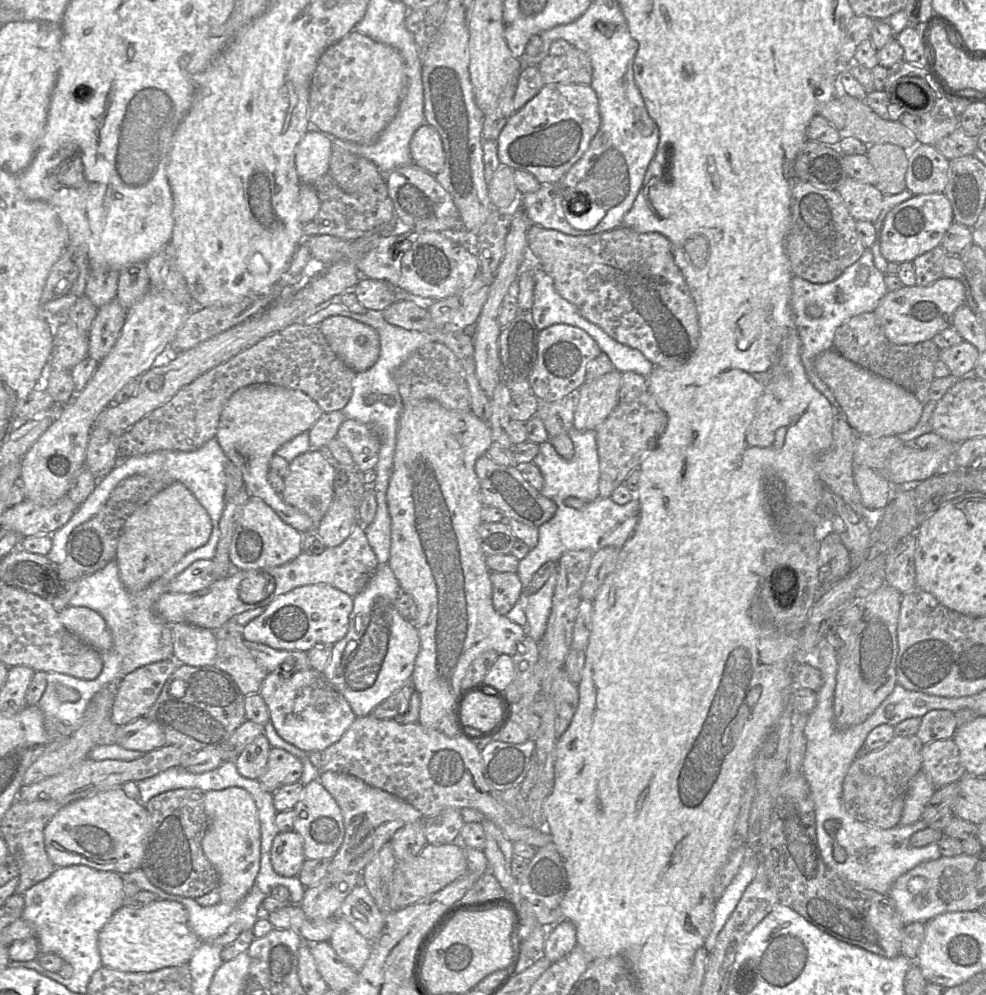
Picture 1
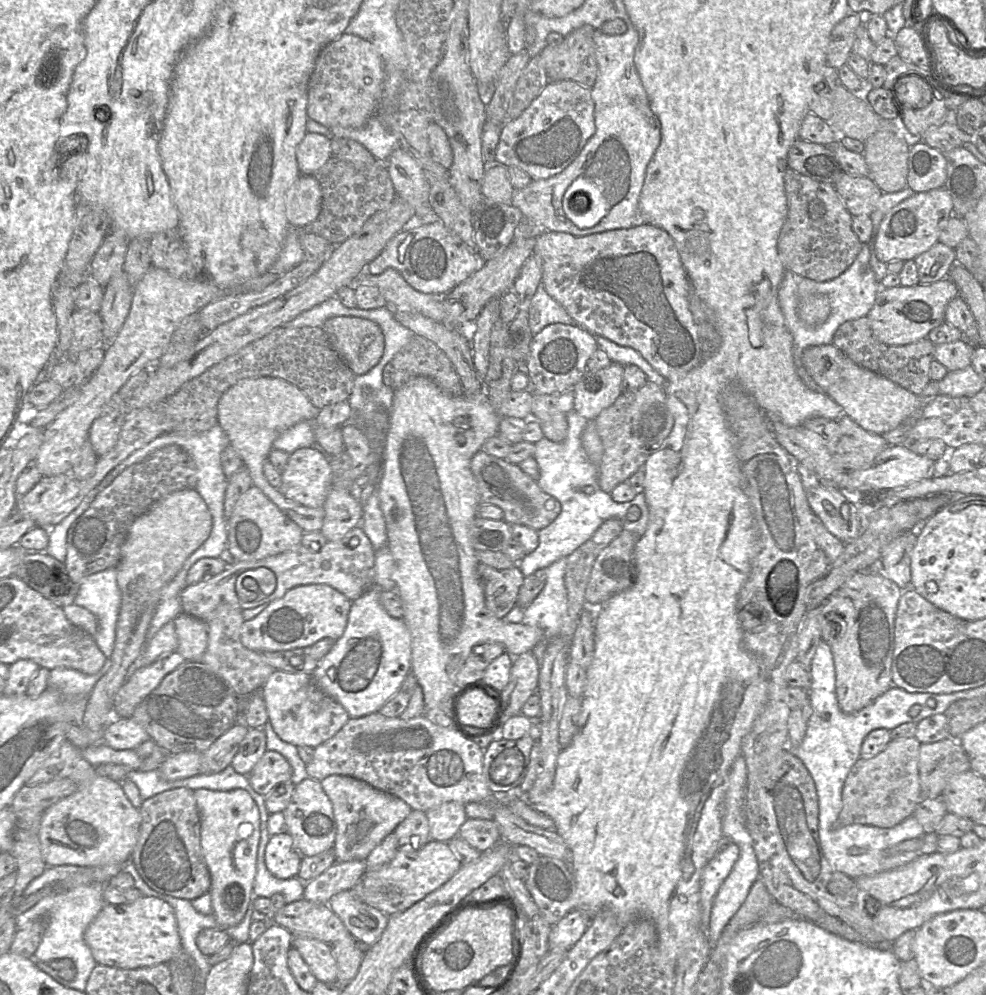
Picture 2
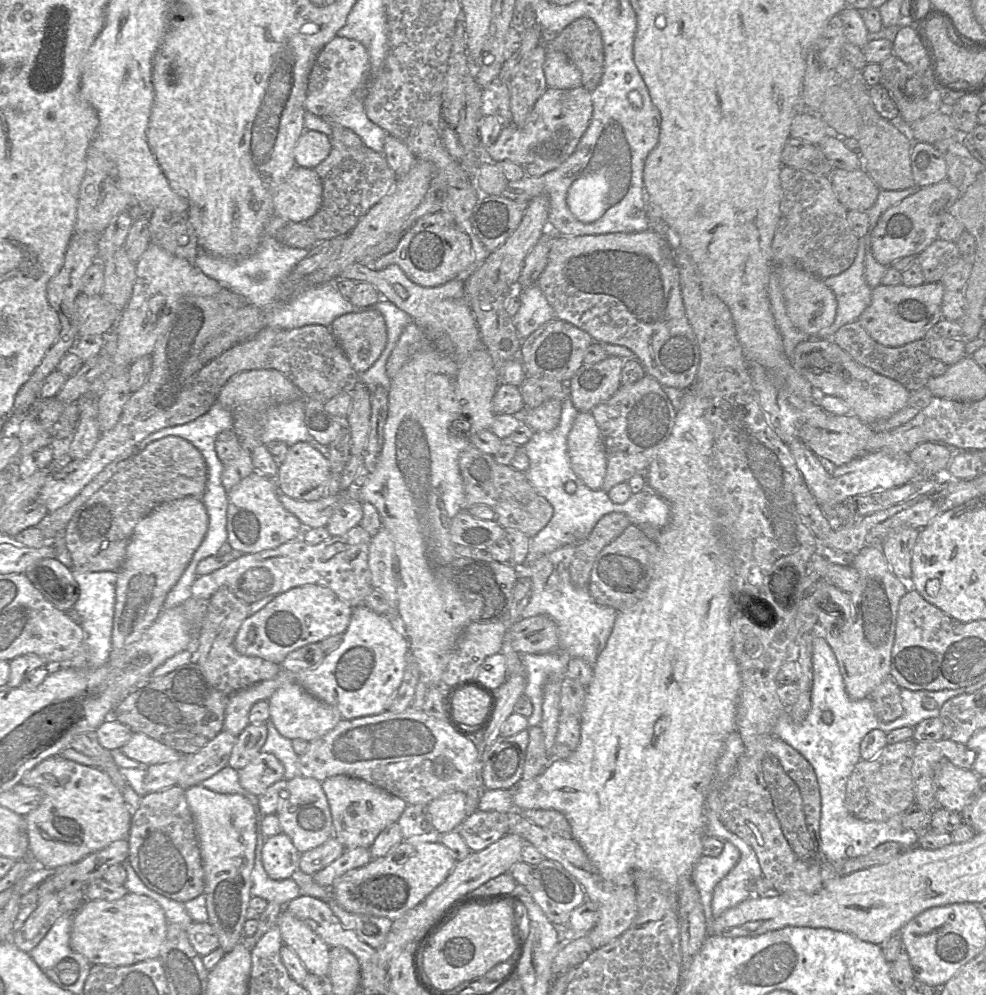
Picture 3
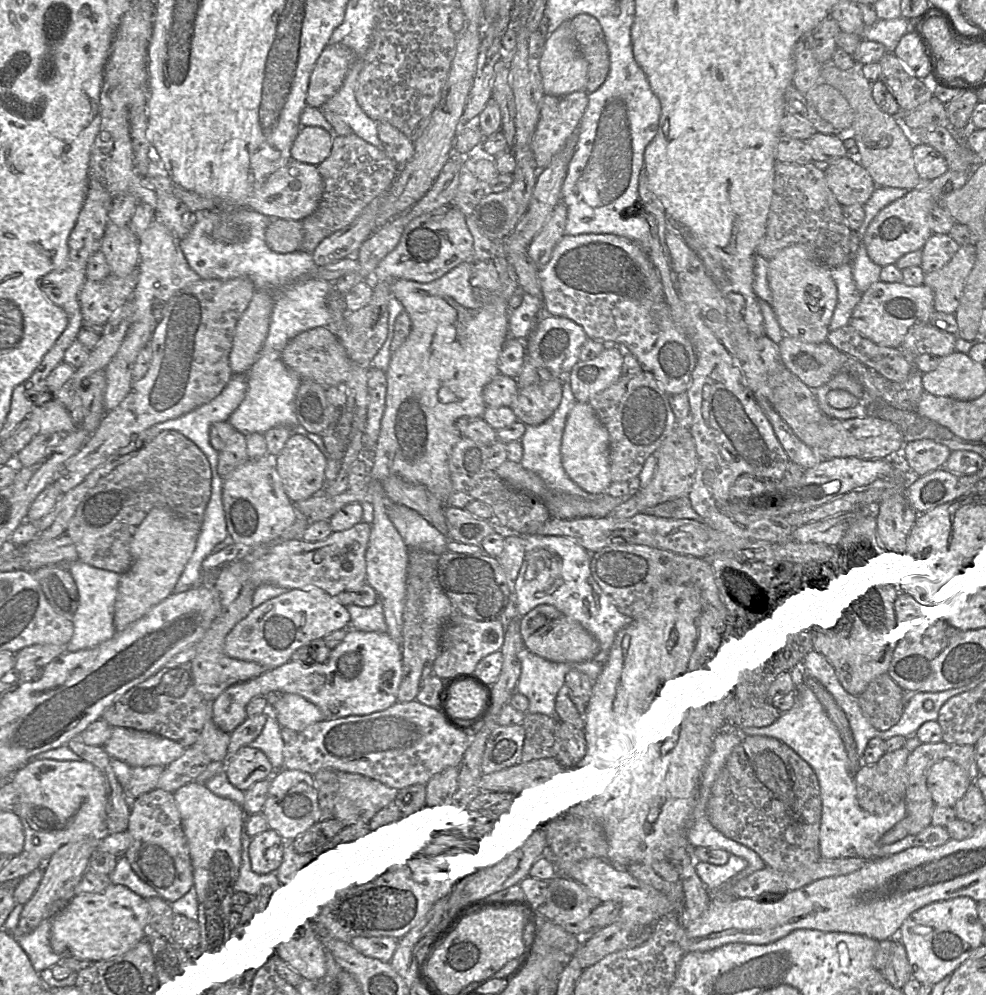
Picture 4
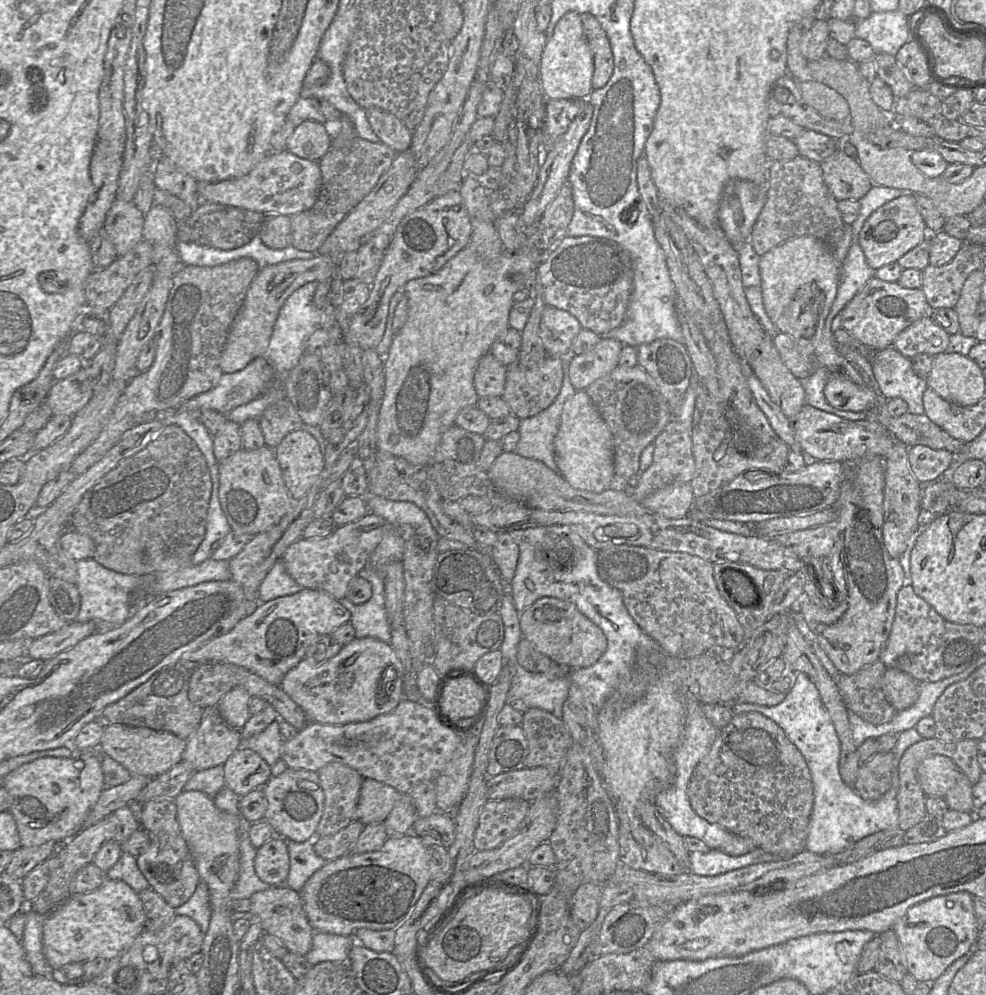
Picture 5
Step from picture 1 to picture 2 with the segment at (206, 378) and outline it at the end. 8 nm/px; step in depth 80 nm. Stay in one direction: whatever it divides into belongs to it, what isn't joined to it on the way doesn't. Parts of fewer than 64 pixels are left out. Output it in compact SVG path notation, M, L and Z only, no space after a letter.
M279 327L188 381L175 394L163 401L164 413L174 420L173 430L169 433L193 435L211 429L218 423L217 407L221 396L239 380L253 377L281 378L299 388L318 409L348 400L355 380L355 374L334 350L321 327Z

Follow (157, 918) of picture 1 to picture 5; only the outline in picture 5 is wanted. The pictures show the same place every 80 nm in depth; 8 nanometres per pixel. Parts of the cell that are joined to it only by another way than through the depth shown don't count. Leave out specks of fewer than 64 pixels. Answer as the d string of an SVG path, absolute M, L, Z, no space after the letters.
M106 879L96 890L71 895L49 913L43 923L43 952L48 964L60 970L71 963L84 963L95 958L108 961L130 947L145 929L143 903L128 884Z

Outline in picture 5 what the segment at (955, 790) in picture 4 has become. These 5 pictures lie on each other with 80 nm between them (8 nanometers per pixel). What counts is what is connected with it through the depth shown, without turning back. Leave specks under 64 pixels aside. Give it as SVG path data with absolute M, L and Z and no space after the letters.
M943 755L924 759L917 768L917 777L927 797L942 797L954 786L960 770L956 764Z

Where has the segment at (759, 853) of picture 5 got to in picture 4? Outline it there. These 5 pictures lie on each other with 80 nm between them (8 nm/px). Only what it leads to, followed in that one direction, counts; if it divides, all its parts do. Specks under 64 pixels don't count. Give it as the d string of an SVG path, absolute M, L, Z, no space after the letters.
M729 854L726 863L713 864L694 859L694 868L702 883L709 891L715 891L728 883L738 872L747 866L743 858Z

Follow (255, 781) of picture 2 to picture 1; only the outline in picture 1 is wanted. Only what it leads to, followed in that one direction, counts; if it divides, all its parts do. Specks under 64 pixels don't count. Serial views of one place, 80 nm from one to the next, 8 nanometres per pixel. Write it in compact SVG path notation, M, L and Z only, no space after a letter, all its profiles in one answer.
M271 747L266 772L259 782L269 792L274 793L278 788L299 782L303 772L303 764L299 758L288 751Z

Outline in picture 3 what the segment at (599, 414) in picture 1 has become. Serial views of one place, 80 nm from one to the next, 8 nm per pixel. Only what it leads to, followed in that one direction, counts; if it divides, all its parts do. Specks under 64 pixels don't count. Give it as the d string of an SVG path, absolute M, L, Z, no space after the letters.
M609 356L598 363L586 364L577 370L570 382L570 396L579 412L592 409L609 400L621 386L624 360Z

